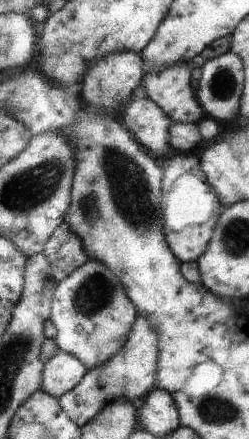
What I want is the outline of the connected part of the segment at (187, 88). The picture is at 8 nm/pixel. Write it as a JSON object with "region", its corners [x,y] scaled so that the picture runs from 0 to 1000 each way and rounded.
{"region":[[[759,144],[671,155],[655,164],[590,162],[574,194],[586,207],[707,278],[799,282],[831,253],[775,207],[775,157]]]}

